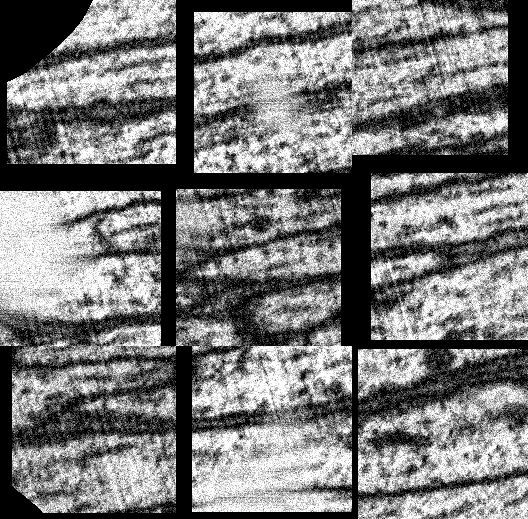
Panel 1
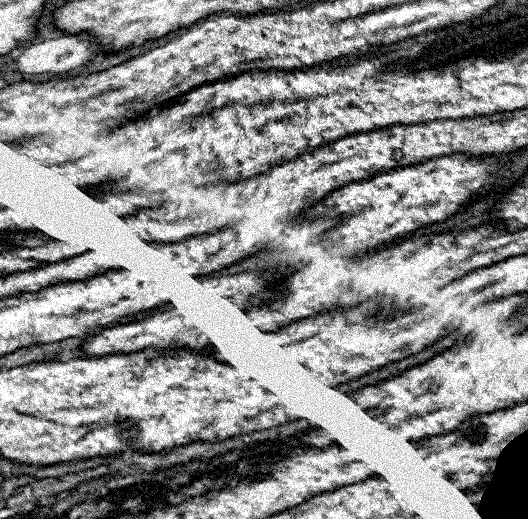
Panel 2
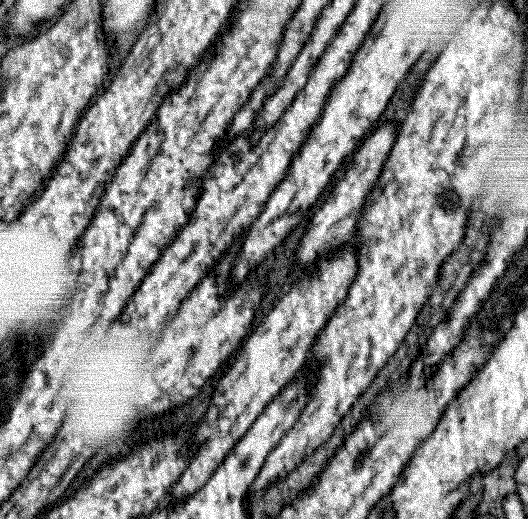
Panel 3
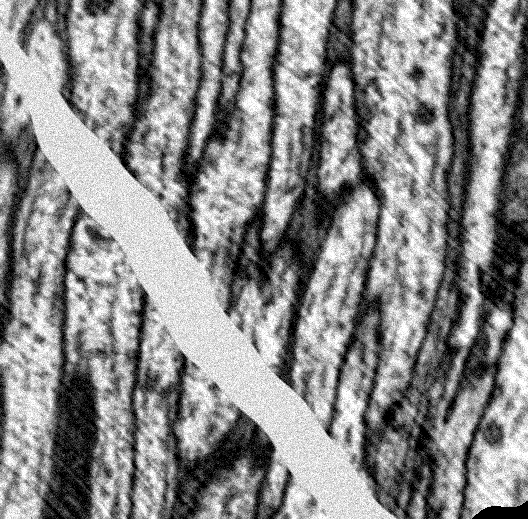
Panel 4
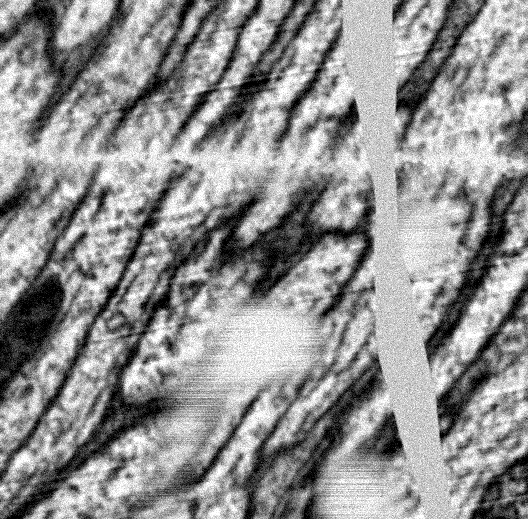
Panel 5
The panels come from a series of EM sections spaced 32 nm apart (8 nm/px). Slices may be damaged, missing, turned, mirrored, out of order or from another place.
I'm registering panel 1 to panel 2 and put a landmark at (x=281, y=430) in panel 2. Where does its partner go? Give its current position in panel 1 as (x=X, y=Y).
(x=313, y=413)

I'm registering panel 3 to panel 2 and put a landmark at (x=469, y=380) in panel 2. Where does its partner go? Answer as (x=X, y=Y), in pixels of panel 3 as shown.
(x=343, y=492)

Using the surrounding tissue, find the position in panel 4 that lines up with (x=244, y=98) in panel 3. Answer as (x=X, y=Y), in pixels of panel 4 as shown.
(x=193, y=108)

